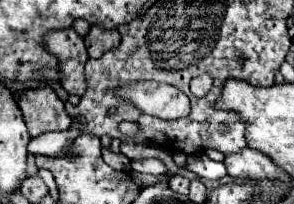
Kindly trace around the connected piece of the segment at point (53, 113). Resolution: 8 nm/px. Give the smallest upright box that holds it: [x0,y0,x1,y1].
[19,87,71,137]

